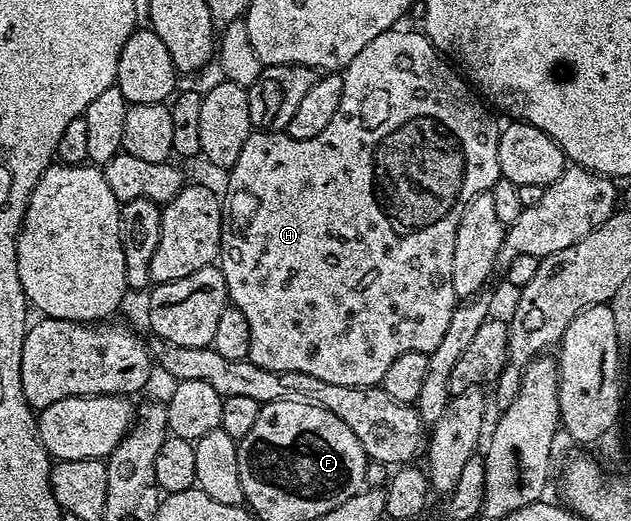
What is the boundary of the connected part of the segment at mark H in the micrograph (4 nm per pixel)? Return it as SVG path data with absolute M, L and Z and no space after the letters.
M389 30L378 34L374 42L366 42L361 52L354 54L342 72L342 102L338 102L338 110L322 134L317 134L315 138L295 140L287 131L253 130L246 138L246 146L242 146L242 154L238 154L238 162L234 162L227 173L228 189L222 192L224 213L218 267L228 287L231 307L242 310L242 314L246 314L246 322L250 322L248 359L266 370L314 374L314 378L322 378L322 382L334 382L337 386L374 388L386 374L386 369L400 355L431 353L449 329L458 303L454 290L454 234L458 234L462 210L466 210L468 203L478 194L491 192L502 178L498 166L498 142L502 128L499 123L496 125L495 118L488 113L489 105L473 91L463 75L460 77L447 64L449 61L436 51L423 31L400 31Z

